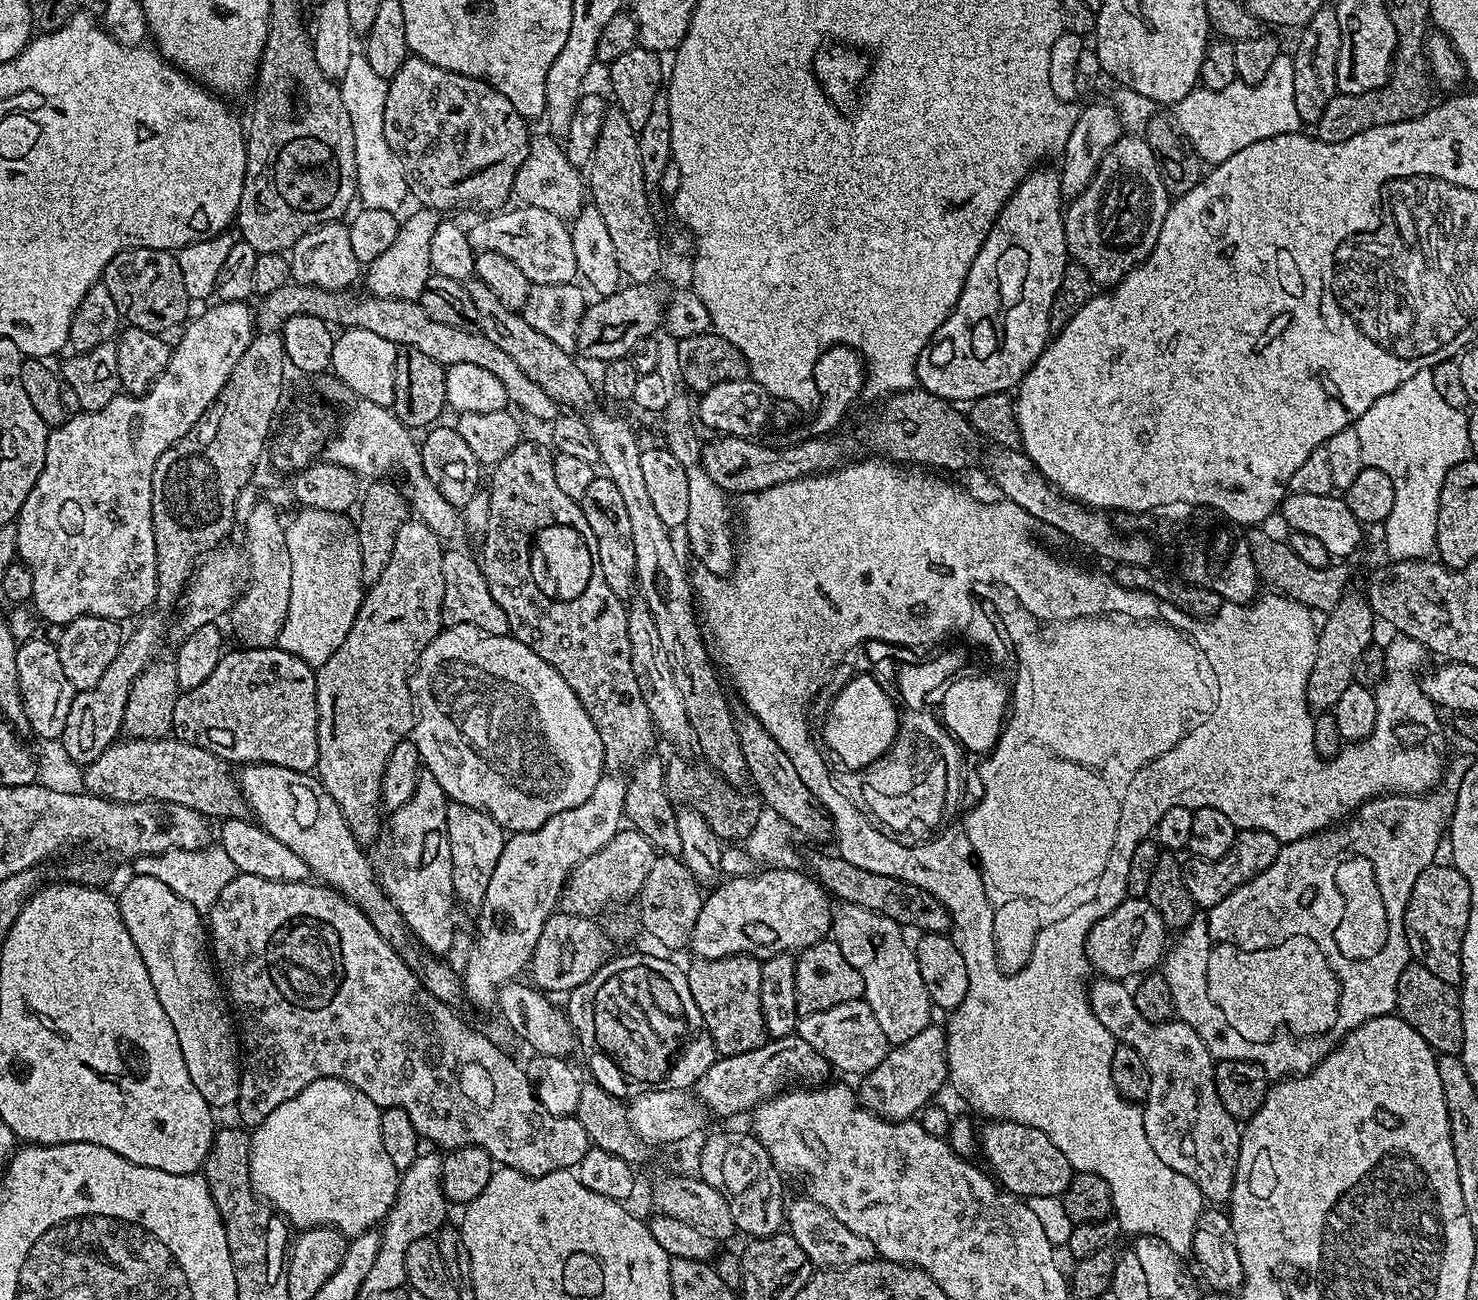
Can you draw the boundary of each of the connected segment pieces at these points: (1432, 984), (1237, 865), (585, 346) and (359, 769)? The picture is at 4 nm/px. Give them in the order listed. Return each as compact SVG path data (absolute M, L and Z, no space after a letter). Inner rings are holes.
M1410 962L1398 980L1396 1012L1439 1055L1457 1056L1462 1050L1462 1016L1457 987L1442 981L1421 964Z
M1243 829L1236 835L1231 850L1220 860L1189 859L1189 864L1183 865L1186 890L1190 890L1190 898L1201 909L1207 910L1229 897L1234 890L1248 884L1263 870L1273 864L1274 858L1280 853L1281 841L1274 838L1268 831Z
M659 283L637 284L635 286L621 287L620 291L597 299L597 304L589 303L584 309L584 317L578 330L576 339L579 351L585 352L592 360L607 362L609 360L623 360L636 347L640 339L653 335L661 327L664 318L664 309L666 307L666 292L659 288Z
M418 518L409 519L408 523L402 526L402 530L398 530L398 534L394 538L394 554L390 554L390 563L386 565L386 570L382 570L382 578L378 578L378 582L373 588L365 591L364 600L360 603L360 609L354 618L354 626L350 626L350 634L346 634L346 642L342 642L342 646L338 646L338 650L334 650L334 654L330 654L330 658L326 658L326 662L321 668L315 669L318 758L316 759L314 772L322 787L330 794L330 798L334 798L334 802L338 802L338 806L350 826L350 830L356 836L356 839L360 841L361 845L364 846L368 846L368 843L371 845L382 832L382 820L380 824L380 812L382 813L380 787L386 770L386 762L390 758L394 746L398 746L398 742L409 739L416 722L416 709L410 687L410 673L415 668L416 660L422 654L422 650L426 650L426 646L430 646L430 642L442 630L440 607L444 597L442 558L444 557L445 549L443 547L440 548L440 544L442 544L441 537L436 536L434 530L430 530L430 526L426 526Z

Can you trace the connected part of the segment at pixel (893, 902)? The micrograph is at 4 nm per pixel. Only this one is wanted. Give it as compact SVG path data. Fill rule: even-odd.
M812 852L808 856L807 867L811 875L819 881L831 897L839 903L852 903L854 906L884 915L899 924L904 930L917 928L917 933L943 932L947 933L952 926L952 916L934 898L934 894L922 890L922 886L914 886L910 882L902 882L898 878L890 878L887 874L870 874L862 866L854 866L847 855L827 856L824 852ZM837 896L837 897L836 897Z

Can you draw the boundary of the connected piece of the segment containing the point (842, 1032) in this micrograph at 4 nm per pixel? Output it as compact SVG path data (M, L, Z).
M863 998L830 1006L830 1010L801 1015L796 1022L795 1035L806 1042L806 1046L822 1054L835 1071L837 1068L840 1072L853 1072L856 1078L863 1077L865 1072L882 1063L890 1047L874 1012Z

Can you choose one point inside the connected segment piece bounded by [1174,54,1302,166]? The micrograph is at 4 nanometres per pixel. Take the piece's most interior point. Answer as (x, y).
(1221, 122)

